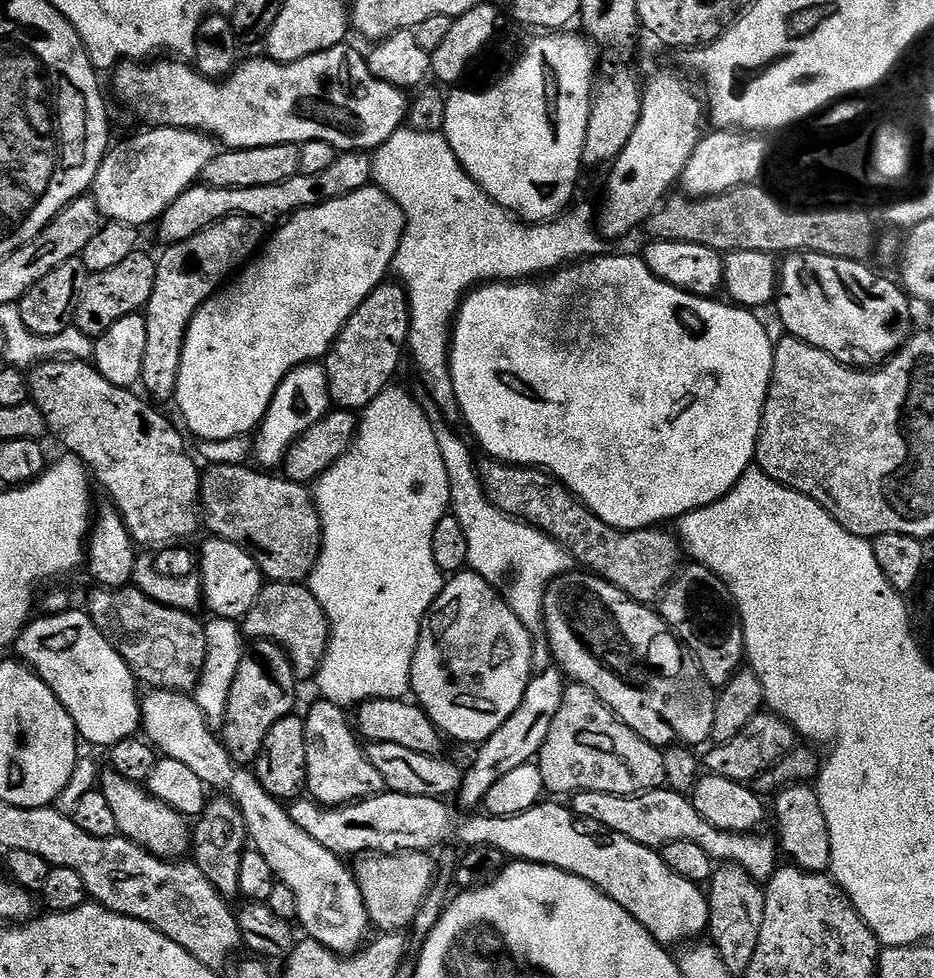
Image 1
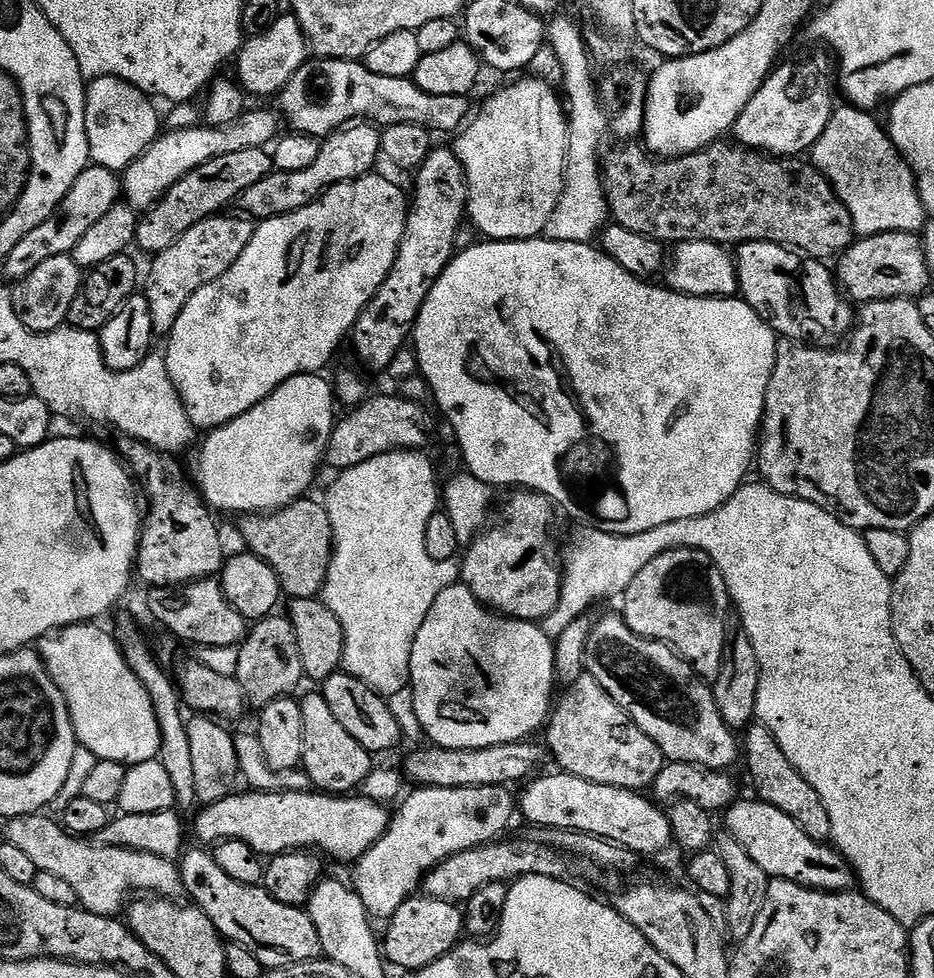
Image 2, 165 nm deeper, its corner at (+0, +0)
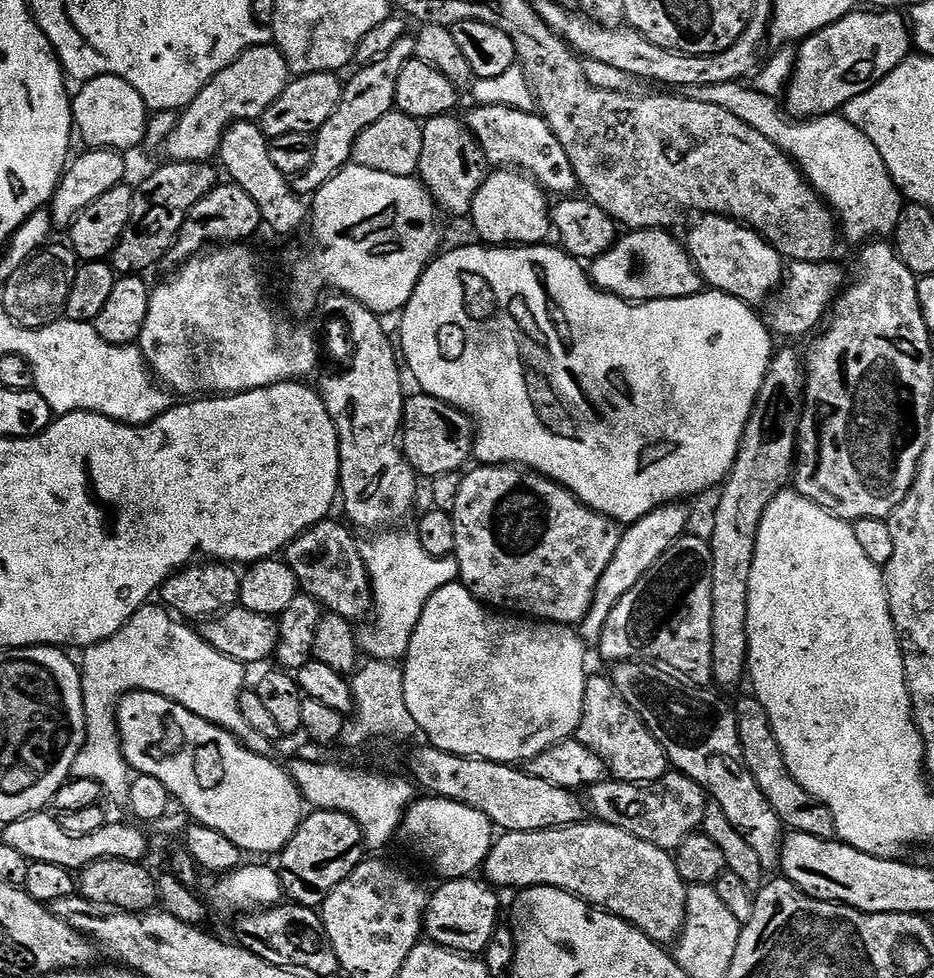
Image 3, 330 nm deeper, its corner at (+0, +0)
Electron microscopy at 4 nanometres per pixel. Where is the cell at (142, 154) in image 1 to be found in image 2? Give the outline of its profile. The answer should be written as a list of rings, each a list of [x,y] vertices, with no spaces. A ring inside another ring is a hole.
[[[254,108],[246,110],[242,118],[225,128],[176,128],[173,132],[165,131],[160,134],[153,144],[122,172],[123,199],[137,210],[153,208],[168,193],[170,186],[190,174],[190,170],[198,170],[198,166],[214,158],[222,158],[222,154],[235,154],[237,150],[251,148],[267,149],[281,135],[282,116],[276,110],[271,112],[268,108]]]

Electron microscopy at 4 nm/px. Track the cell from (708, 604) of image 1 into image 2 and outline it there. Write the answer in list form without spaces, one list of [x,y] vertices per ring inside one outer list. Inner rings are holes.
[[[679,548],[666,554],[658,554],[650,566],[638,573],[638,578],[630,582],[622,597],[624,609],[622,615],[638,635],[644,640],[660,640],[668,644],[686,661],[701,680],[714,682],[718,678],[718,670],[722,670],[722,654],[724,643],[728,637],[728,608],[730,612],[730,597],[728,587],[714,562],[702,550]]]

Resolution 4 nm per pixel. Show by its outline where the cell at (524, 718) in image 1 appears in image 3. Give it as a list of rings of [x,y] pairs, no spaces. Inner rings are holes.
[[[680,502],[664,504],[621,531],[618,550],[614,550],[614,558],[610,558],[610,566],[606,566],[605,573],[598,580],[586,618],[578,625],[580,638],[585,645],[599,645],[602,630],[606,630],[606,618],[610,618],[614,606],[618,606],[618,602],[626,598],[626,594],[630,594],[634,586],[638,586],[642,574],[646,574],[646,570],[650,570],[650,566],[654,566],[654,562],[658,562],[658,558],[662,558],[662,554],[666,554],[666,550],[670,550],[670,546],[674,546],[674,542],[678,542],[681,536],[689,531],[688,512],[684,507],[685,505]]]

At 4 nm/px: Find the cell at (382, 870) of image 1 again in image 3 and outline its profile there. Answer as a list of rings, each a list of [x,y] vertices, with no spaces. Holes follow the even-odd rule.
[[[585,822],[537,832],[504,832],[489,850],[482,872],[487,883],[500,890],[557,888],[569,892],[594,908],[621,916],[661,946],[675,945],[686,922],[689,885],[678,874],[673,853],[619,826]]]

